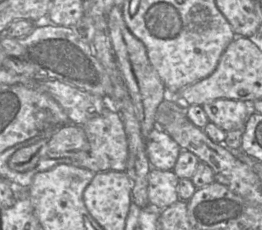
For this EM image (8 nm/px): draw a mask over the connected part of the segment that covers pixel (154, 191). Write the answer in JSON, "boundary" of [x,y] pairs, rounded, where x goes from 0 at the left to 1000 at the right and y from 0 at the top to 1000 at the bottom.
{"boundary":[[[580,730],[565,757],[569,891],[595,913],[622,913],[683,870],[676,804],[683,770],[660,739]]]}

